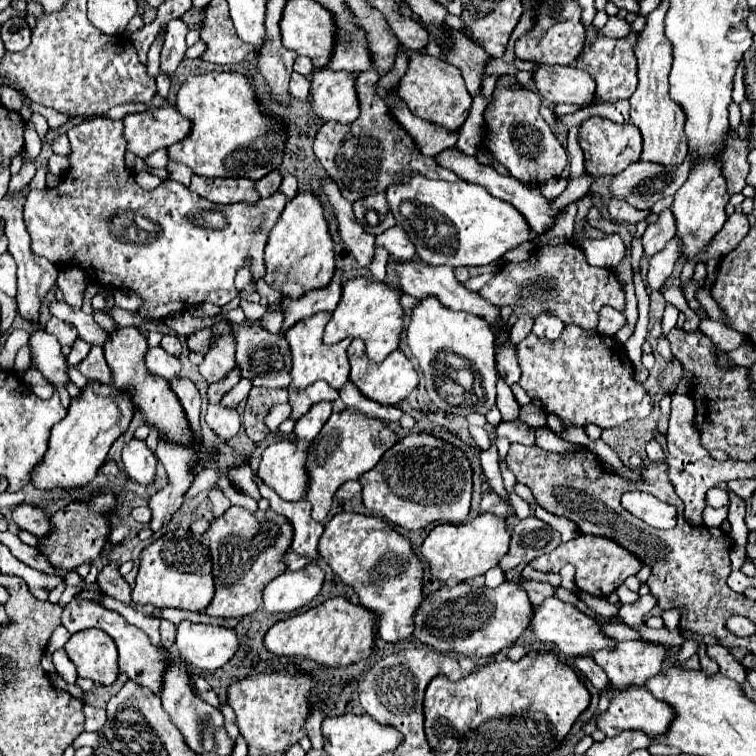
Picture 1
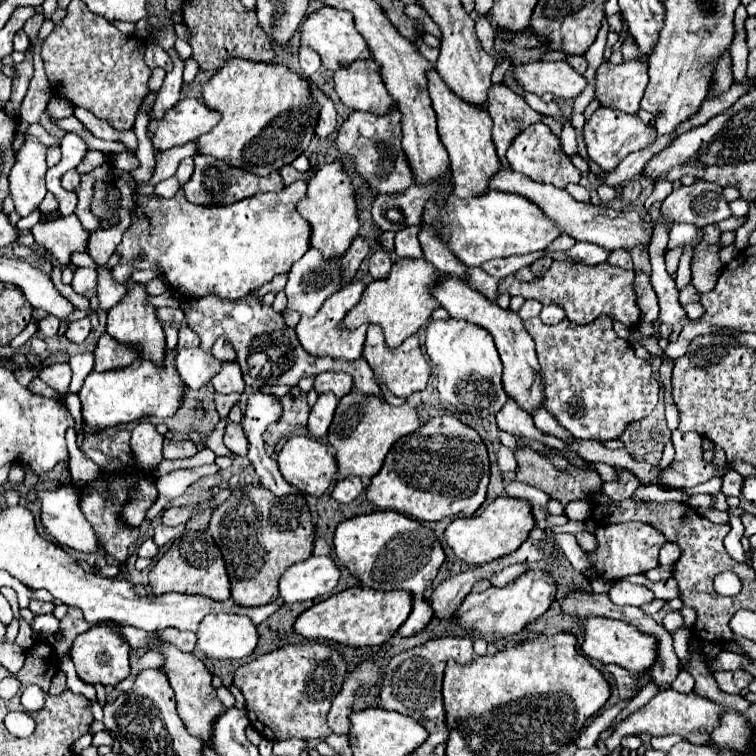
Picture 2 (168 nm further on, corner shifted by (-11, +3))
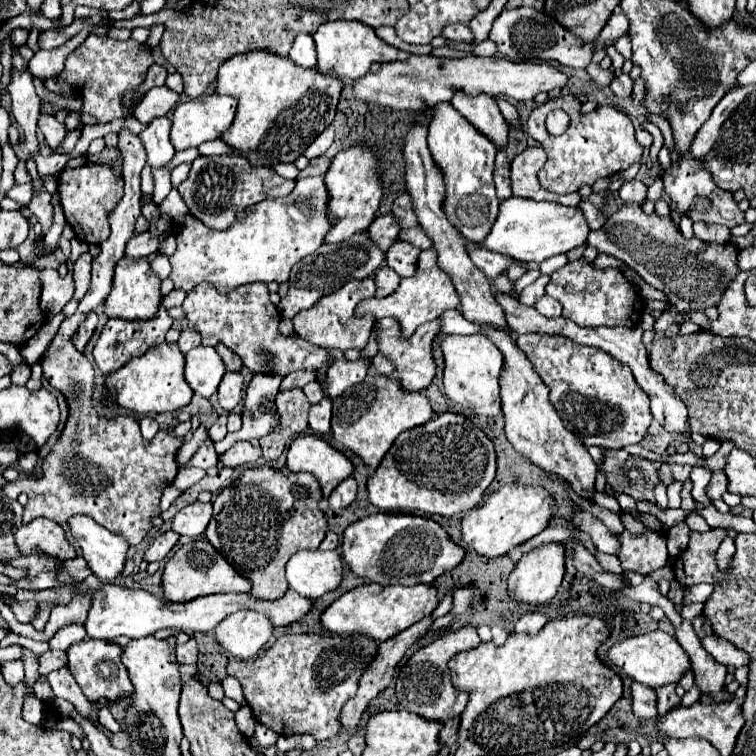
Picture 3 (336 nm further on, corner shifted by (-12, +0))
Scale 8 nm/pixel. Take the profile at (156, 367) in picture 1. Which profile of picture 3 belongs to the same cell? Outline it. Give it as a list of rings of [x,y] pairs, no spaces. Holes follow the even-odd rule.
[[[200,345],[186,353],[186,381],[196,393],[206,399],[216,393],[224,371],[224,361],[214,347]]]

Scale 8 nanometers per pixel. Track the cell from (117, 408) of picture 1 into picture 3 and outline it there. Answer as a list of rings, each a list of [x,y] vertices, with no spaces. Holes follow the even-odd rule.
[[[162,343],[160,347],[152,347],[146,355],[130,359],[120,371],[106,377],[106,389],[112,391],[112,397],[118,405],[136,409],[140,415],[156,415],[182,409],[190,403],[194,393],[184,379],[184,355],[176,343]]]

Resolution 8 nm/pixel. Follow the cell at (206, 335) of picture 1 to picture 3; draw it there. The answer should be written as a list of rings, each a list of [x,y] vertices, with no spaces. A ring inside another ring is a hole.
[[[218,345],[216,347],[216,351],[218,351],[218,355],[224,359],[224,363],[226,363],[226,369],[228,371],[240,371],[240,367],[242,367],[242,361],[238,359],[238,355],[236,353],[232,353],[228,347],[224,347],[224,345]]]

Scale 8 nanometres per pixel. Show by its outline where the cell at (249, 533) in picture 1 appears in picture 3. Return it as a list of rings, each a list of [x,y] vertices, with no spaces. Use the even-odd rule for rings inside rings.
[[[268,465],[244,469],[242,475],[232,485],[224,487],[214,499],[212,521],[208,523],[204,535],[212,543],[212,547],[216,547],[228,563],[232,563],[238,573],[252,581],[252,595],[268,601],[280,599],[288,591],[288,581],[284,575],[288,559],[300,549],[318,549],[318,545],[326,537],[328,523],[318,507],[320,499],[322,491],[318,479],[310,473],[282,473]]]

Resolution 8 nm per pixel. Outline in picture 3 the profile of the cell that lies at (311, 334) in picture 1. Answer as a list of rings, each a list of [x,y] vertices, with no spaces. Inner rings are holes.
[[[370,275],[368,279],[352,279],[344,283],[344,287],[336,291],[336,295],[324,295],[320,297],[320,301],[316,301],[314,307],[300,311],[298,315],[292,317],[296,335],[302,339],[308,339],[312,345],[318,345],[318,347],[330,347],[340,351],[348,351],[348,349],[362,351],[374,327],[374,315],[366,313],[364,317],[356,317],[356,305],[366,297],[374,297],[374,291],[376,291],[374,275]]]

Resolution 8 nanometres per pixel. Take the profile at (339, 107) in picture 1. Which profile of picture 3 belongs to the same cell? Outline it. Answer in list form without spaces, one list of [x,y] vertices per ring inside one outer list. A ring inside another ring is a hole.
[[[412,55],[406,61],[396,61],[396,63],[374,63],[368,71],[368,75],[364,75],[364,79],[358,79],[354,85],[354,93],[356,97],[364,99],[364,101],[372,101],[384,107],[392,107],[392,109],[426,109],[426,107],[434,107],[438,103],[450,101],[452,95],[456,91],[462,91],[464,95],[490,95],[494,99],[498,97],[508,97],[508,99],[516,99],[516,101],[530,101],[534,99],[538,93],[542,91],[552,91],[554,87],[564,87],[568,83],[568,77],[558,71],[556,67],[548,65],[548,63],[538,63],[538,61],[524,61],[524,63],[514,63],[508,61],[504,57],[462,57],[462,59],[446,59],[446,57],[420,57],[420,55]]]

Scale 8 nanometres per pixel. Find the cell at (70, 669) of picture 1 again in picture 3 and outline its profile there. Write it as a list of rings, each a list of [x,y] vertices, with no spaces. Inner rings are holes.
[[[106,707],[100,709],[100,723],[102,723],[108,731],[112,731],[112,733],[118,733],[118,731],[120,731],[120,725],[114,721],[112,713],[110,713]]]

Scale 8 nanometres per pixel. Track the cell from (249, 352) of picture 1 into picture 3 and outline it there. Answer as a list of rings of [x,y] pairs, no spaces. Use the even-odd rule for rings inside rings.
[[[198,283],[186,297],[182,305],[188,325],[196,327],[202,335],[204,345],[216,347],[218,343],[230,347],[242,363],[252,371],[280,371],[282,377],[296,369],[320,369],[322,363],[332,363],[334,359],[322,347],[312,347],[312,343],[300,339],[298,335],[284,337],[278,333],[280,313],[268,297],[264,283],[240,285],[230,293],[220,293],[212,283]]]

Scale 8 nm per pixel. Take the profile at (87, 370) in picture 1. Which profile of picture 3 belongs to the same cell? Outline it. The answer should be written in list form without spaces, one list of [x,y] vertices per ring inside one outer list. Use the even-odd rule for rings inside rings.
[[[160,303],[158,313],[154,315],[154,319],[146,319],[146,321],[108,319],[108,323],[104,325],[102,335],[98,337],[96,347],[94,347],[94,359],[96,359],[98,369],[100,369],[104,375],[114,373],[114,371],[118,371],[128,359],[140,357],[140,355],[144,355],[150,347],[156,347],[156,345],[164,343],[166,331],[172,327],[172,321],[174,321],[174,319],[168,315],[168,311],[166,311],[166,307],[164,307],[162,303]]]

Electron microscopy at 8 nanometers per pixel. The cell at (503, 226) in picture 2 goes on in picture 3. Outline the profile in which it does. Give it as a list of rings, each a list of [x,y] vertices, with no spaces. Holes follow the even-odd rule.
[[[510,197],[500,203],[500,215],[492,231],[480,245],[518,261],[542,263],[544,259],[552,255],[568,253],[574,247],[586,245],[588,233],[590,233],[590,227],[580,207],[566,207],[566,205],[550,203],[550,201],[528,201],[520,197]]]

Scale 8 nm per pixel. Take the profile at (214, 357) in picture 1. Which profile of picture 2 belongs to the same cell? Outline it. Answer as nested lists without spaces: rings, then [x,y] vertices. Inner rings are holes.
[[[221,362],[221,370],[213,376],[215,392],[219,394],[231,394],[231,392],[243,392],[243,376],[237,362]]]

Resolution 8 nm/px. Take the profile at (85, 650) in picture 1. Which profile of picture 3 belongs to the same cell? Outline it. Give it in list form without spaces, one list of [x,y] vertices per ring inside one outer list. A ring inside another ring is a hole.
[[[90,637],[82,639],[80,643],[74,643],[68,649],[68,669],[90,703],[98,703],[100,699],[108,699],[112,703],[112,701],[130,697],[134,693],[134,685],[128,679],[128,671],[120,663],[120,651],[122,647],[118,645],[110,645],[106,641],[90,639]]]

